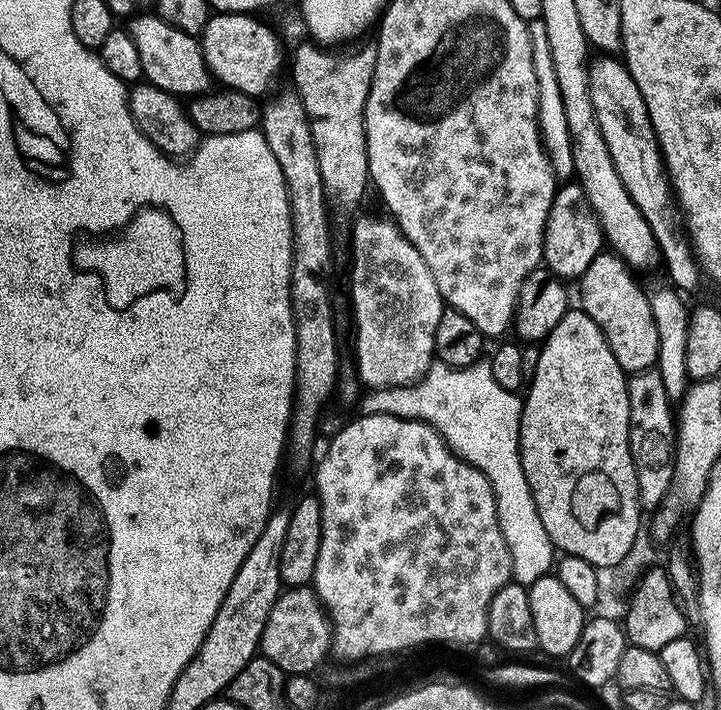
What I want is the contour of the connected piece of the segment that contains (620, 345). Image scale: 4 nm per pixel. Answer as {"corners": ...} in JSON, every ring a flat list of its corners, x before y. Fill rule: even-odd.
{"corners":[[602,254,578,284,584,299,583,312,602,330,610,350,614,350,614,358,618,358,618,366,622,366,626,374,653,371,659,362,658,325,651,310,649,293,635,278,633,269,619,256]]}

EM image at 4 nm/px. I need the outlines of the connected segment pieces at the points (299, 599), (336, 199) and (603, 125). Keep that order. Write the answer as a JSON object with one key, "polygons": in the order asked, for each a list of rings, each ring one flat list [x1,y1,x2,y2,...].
{"polygons":[[[311,587,285,591,268,625,262,641,263,659,274,662,289,677,312,676,315,668,334,648,334,625,319,596]],[[307,42,308,44,304,44,301,46,300,49,297,50,296,52,296,57,293,58,291,57,290,60,290,72,292,68,292,80,296,85,294,85,295,91,298,93,300,101,302,102,302,106,306,110,306,118,310,122,310,134,314,134,314,150,318,150,318,166,322,166,322,182,324,183,324,189,326,190,326,194,328,195,328,203,331,205,333,209,336,208,340,212,352,212,355,210,356,207,359,206,360,203,363,202,364,200,364,195,367,194,368,188,370,190,370,161,368,160,368,143,366,142,366,126,364,125,364,115,366,114,366,102,370,98,370,90,372,89,372,83,374,82,374,70,378,66,378,50,376,49,375,43,369,42,369,44,364,44,361,43,359,46,361,48,356,48,353,50,353,52,344,52,348,50,333,50,331,47,328,46,321,46,315,42]],[[602,58,591,65,589,81,591,102,596,110,599,128,610,149,611,158,626,185,626,190,634,199,634,204,642,210,643,217,650,222,651,232,661,250,663,263,668,264,670,281,682,292,694,290,702,278,699,261,695,257,689,239,682,231,680,208,675,198,671,177,668,175,661,154,657,134,653,128,645,99,634,82,627,67,616,58]]]}

